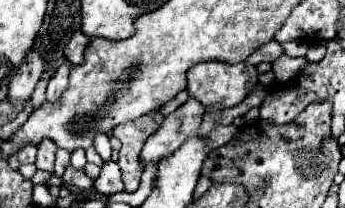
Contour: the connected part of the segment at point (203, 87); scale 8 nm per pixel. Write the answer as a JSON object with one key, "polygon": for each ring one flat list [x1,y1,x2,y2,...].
{"polygon":[[219,61,199,63,189,69,187,81,189,81,189,85,187,85,189,97,195,97,203,107,229,109,229,107,235,107,237,103,241,103,247,97,247,93,257,85,257,69,249,67,245,63,235,63,235,65,227,65,227,63,219,63]]}

